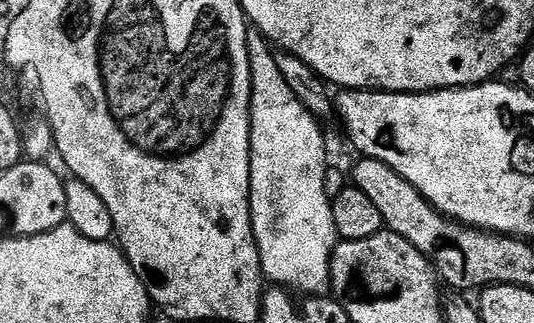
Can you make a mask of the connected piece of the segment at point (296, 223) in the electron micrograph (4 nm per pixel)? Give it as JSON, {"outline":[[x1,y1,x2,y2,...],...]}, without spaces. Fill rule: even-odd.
{"outline":[[257,31,247,32,246,38,248,39,248,59,250,60,250,210,252,211,254,238,260,251,262,276,267,282,287,291,293,291,298,295,322,295,330,289,330,260,340,240,336,231,336,219,332,219,332,207,330,206,332,199,324,191,324,175,328,168,326,137,322,134,321,127,318,126,321,125,319,118,313,117,308,111,308,107,304,107,304,103,300,103,300,99,296,99,292,87,288,87,284,74,276,64,275,50,272,48,271,42]]}

